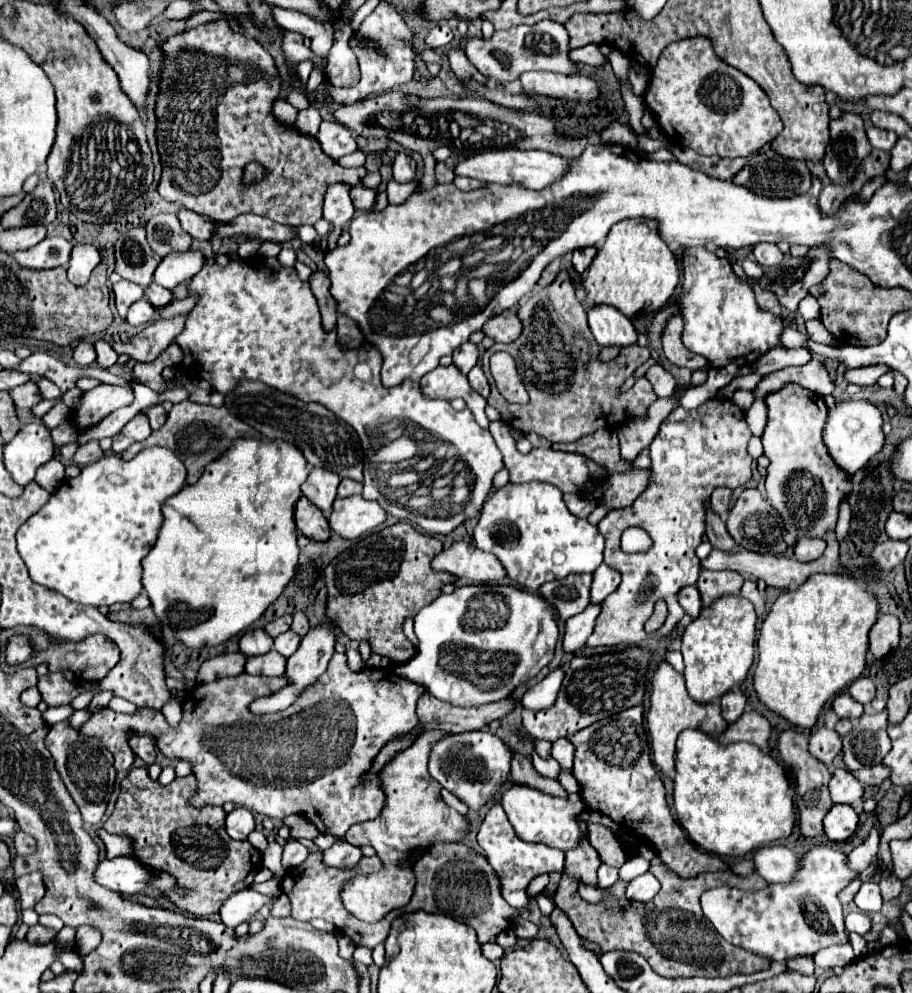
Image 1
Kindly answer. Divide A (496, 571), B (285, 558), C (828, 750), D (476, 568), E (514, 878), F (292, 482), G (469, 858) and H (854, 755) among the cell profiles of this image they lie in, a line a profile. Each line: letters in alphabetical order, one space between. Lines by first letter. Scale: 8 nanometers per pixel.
A D
B F
C
E
G
H

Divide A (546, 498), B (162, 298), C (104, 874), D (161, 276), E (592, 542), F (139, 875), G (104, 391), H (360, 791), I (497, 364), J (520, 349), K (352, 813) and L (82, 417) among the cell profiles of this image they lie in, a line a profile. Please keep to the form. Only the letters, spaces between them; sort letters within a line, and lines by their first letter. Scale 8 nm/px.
A E
B
C F
D
G L
H K
I
J

